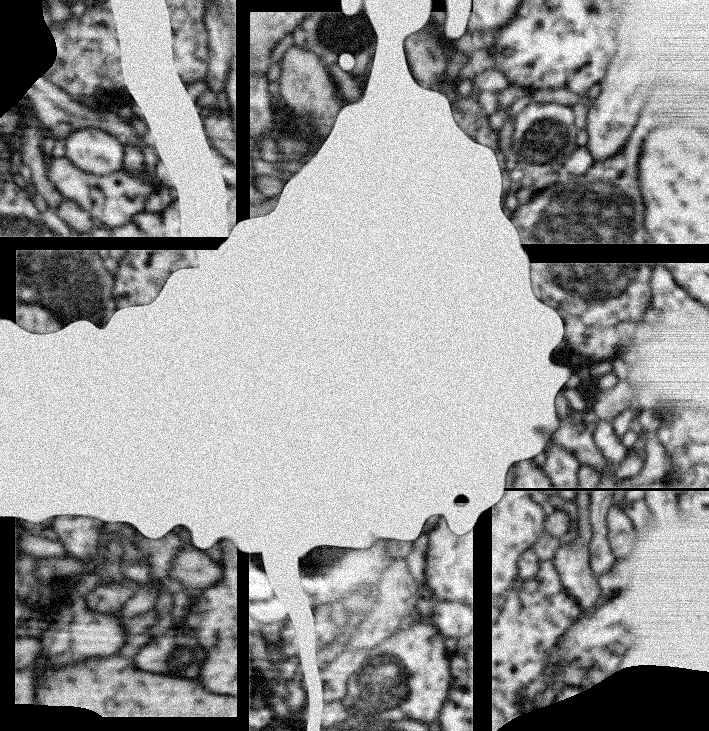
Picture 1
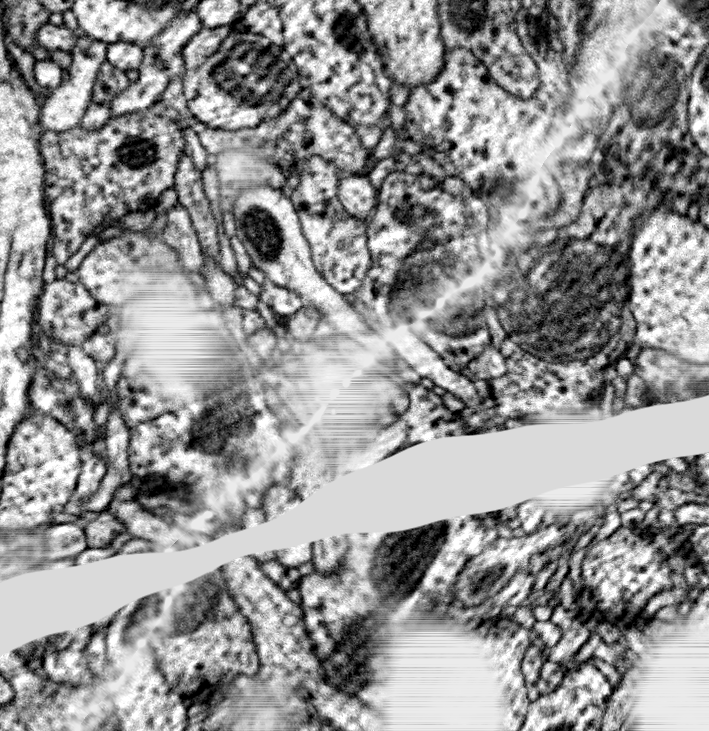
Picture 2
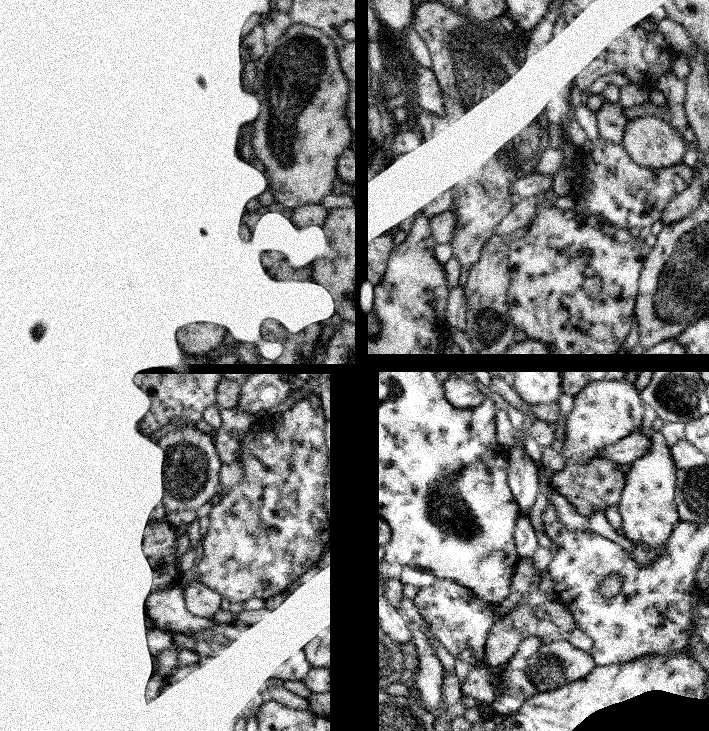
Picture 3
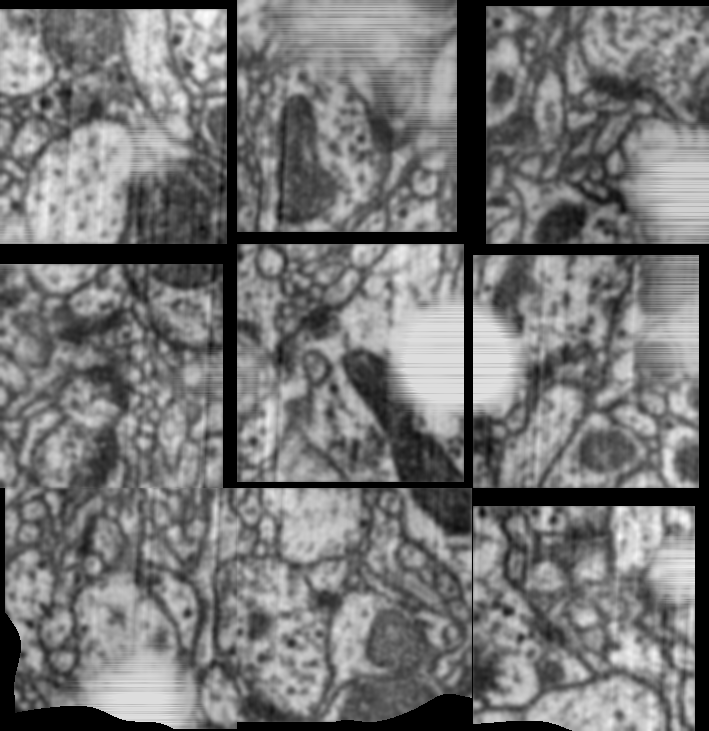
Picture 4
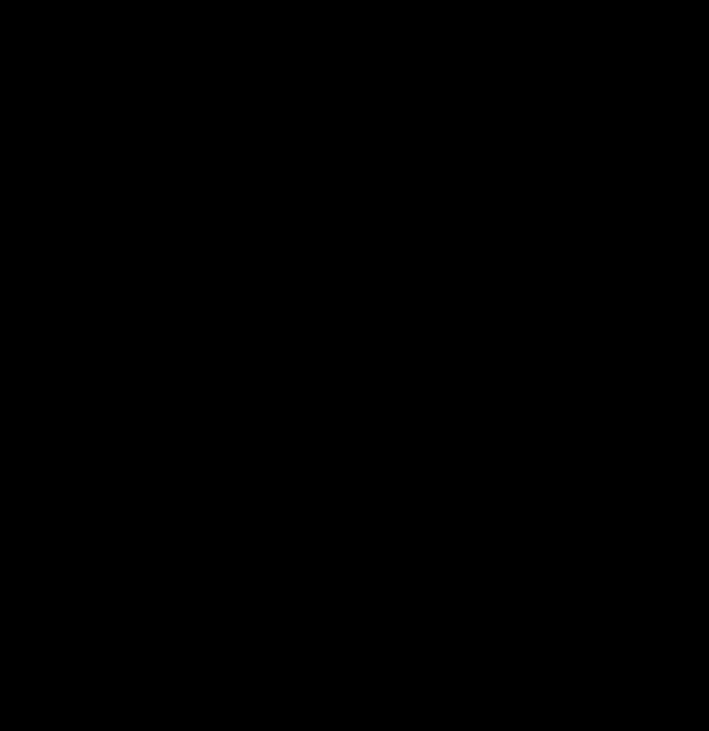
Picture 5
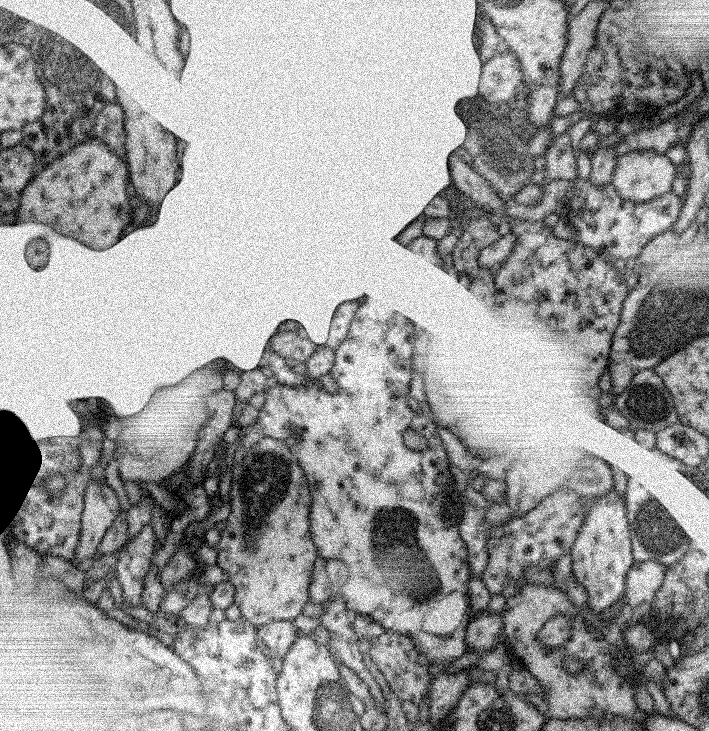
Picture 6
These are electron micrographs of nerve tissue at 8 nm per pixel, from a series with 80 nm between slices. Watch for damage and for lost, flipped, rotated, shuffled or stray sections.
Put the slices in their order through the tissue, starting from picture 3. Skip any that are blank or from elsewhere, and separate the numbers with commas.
3, 6, 1, 4, 2

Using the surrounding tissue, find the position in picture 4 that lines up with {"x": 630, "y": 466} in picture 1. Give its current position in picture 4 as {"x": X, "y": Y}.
{"x": 152, "y": 447}

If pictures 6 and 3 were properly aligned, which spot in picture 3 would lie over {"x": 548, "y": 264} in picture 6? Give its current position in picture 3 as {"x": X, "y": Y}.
{"x": 560, "y": 234}

